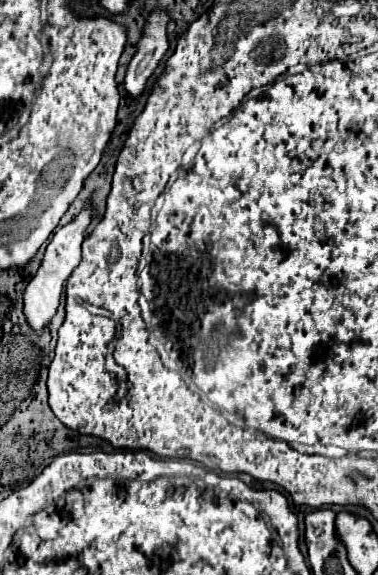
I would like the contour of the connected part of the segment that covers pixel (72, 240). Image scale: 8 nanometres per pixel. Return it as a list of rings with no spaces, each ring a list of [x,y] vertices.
[[[87,203],[81,209],[81,213],[75,215],[75,219],[71,223],[67,223],[65,227],[59,227],[55,231],[55,235],[51,237],[51,241],[49,241],[49,245],[45,249],[45,257],[43,257],[43,263],[41,263],[37,275],[29,281],[29,285],[27,285],[25,293],[23,293],[25,315],[27,315],[27,321],[29,321],[31,329],[37,335],[53,319],[53,315],[55,315],[55,311],[59,307],[59,297],[61,297],[61,291],[63,291],[63,283],[81,261],[81,243],[85,239],[85,229],[89,227],[91,217],[93,217],[93,207],[91,207],[91,203]]]

